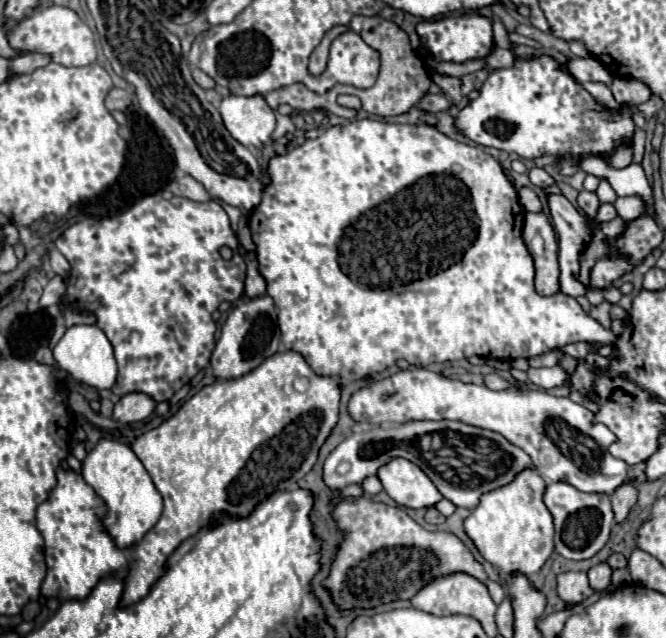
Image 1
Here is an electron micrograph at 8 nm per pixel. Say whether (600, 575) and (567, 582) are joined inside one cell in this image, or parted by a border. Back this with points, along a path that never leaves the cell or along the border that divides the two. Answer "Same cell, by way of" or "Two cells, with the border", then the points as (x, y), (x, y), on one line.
Two cells, with the border (587, 572), (589, 584), (590, 587), (593, 589), (594, 593)

